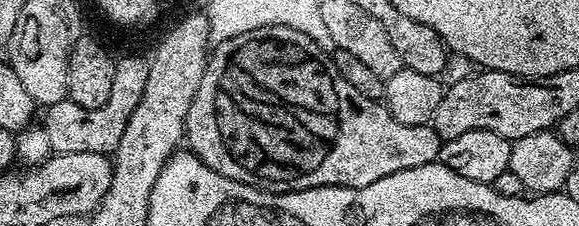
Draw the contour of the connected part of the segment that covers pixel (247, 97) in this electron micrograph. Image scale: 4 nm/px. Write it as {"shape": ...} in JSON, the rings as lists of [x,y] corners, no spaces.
{"shape":[[[272,25],[252,29],[248,33],[240,33],[240,37],[232,37],[228,41],[217,44],[206,61],[206,72],[200,81],[200,89],[196,89],[196,97],[188,109],[186,118],[185,142],[194,156],[208,169],[228,177],[232,181],[240,181],[244,185],[259,187],[262,191],[283,195],[289,191],[303,191],[317,187],[367,187],[372,181],[380,181],[380,177],[388,177],[392,173],[400,173],[404,169],[416,169],[420,165],[428,165],[438,158],[438,151],[442,147],[443,139],[430,125],[400,125],[396,117],[392,117],[390,110],[381,102],[366,96],[367,92],[356,85],[348,85],[344,77],[336,69],[333,58],[317,43],[304,33],[284,25]]]}

